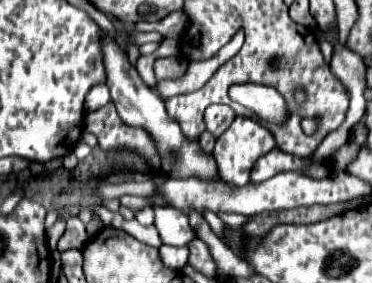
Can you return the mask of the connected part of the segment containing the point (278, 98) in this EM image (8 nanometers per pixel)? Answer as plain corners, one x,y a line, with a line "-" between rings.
236,84
236,96
244,96
244,104
256,112
262,122
284,126
290,118
282,94
262,84

